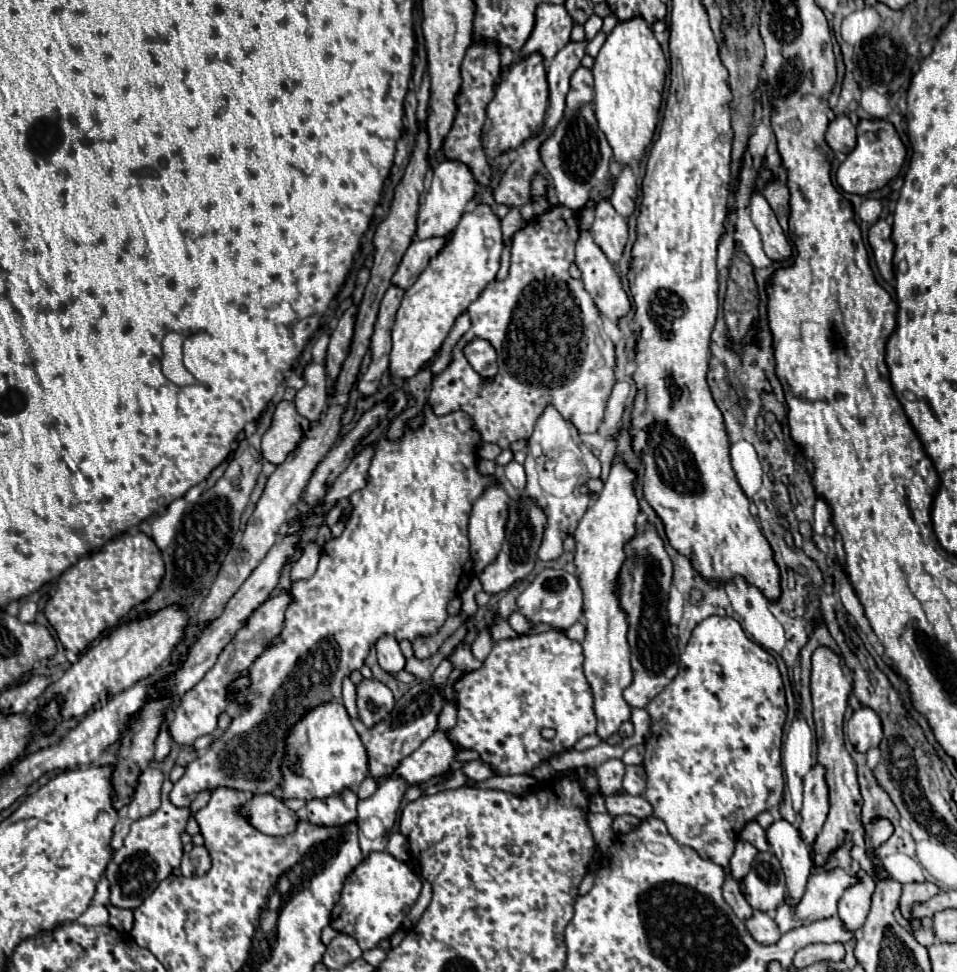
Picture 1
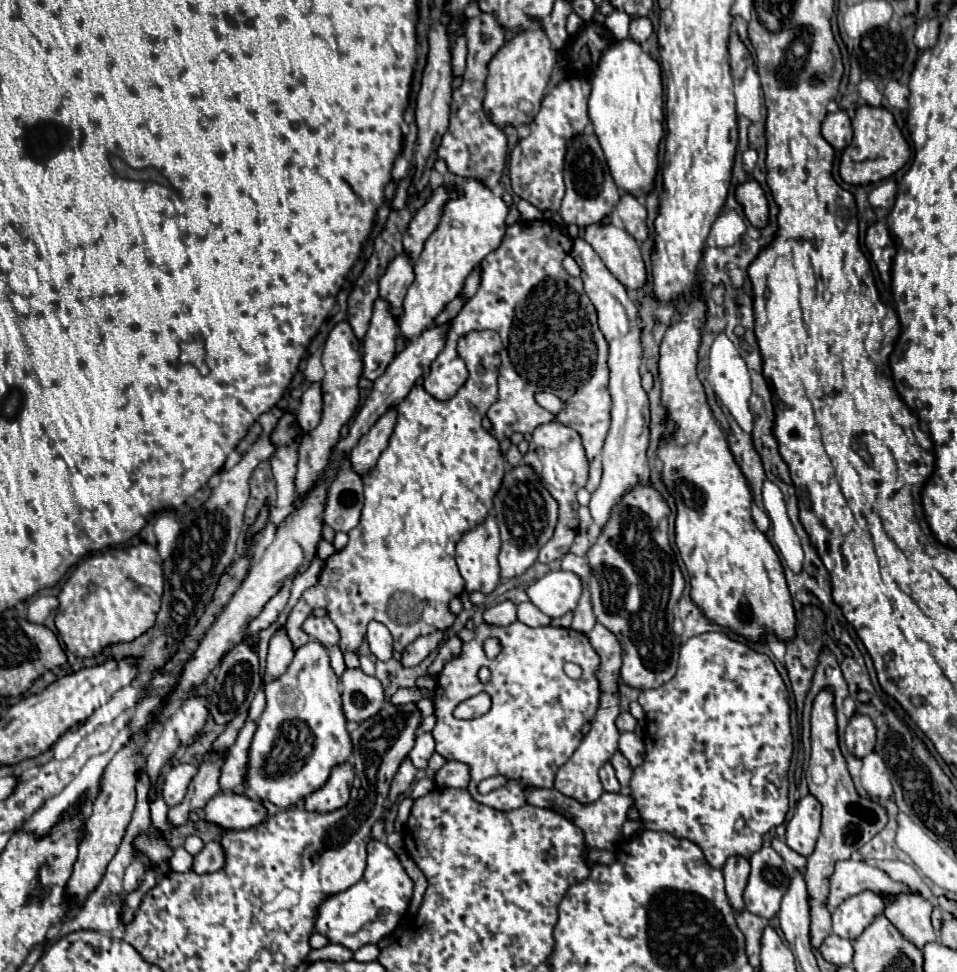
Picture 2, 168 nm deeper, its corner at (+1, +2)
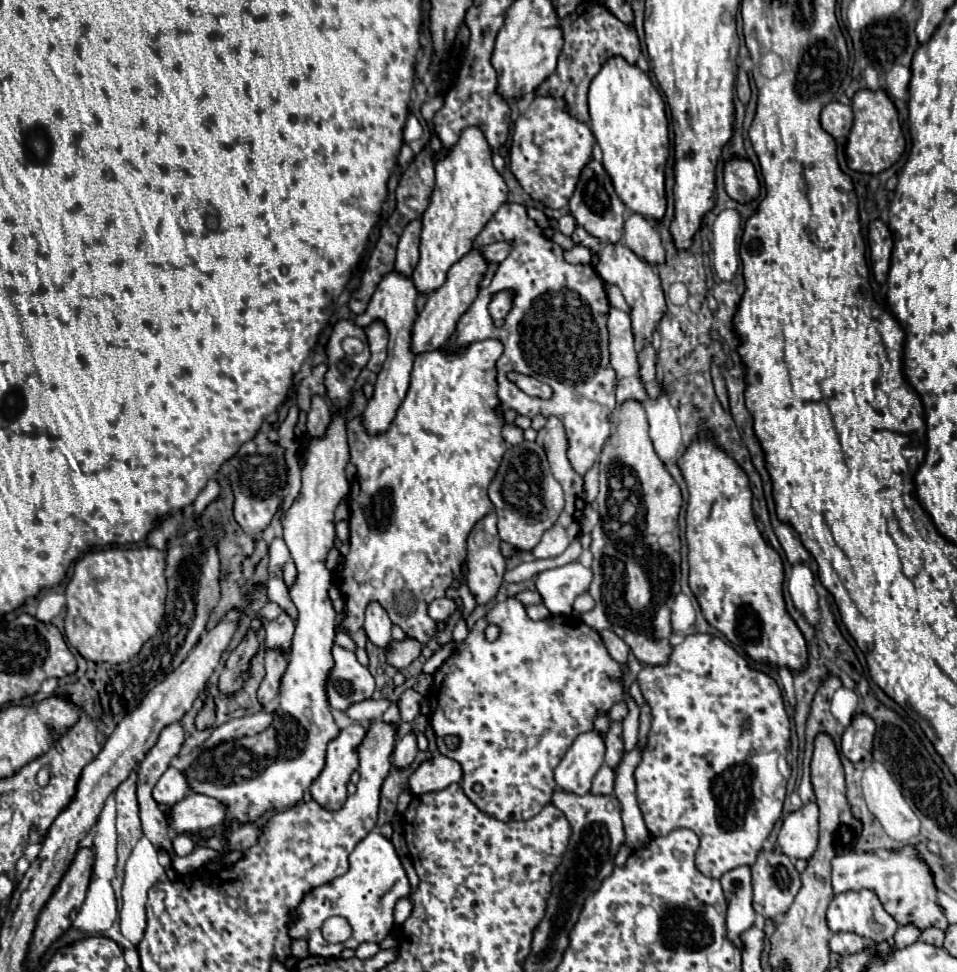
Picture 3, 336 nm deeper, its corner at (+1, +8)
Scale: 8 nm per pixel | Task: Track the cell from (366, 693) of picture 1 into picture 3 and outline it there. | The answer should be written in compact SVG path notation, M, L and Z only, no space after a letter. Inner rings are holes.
M338 645L332 647L334 669L328 679L328 703L332 709L346 711L352 703L360 703L372 697L376 683L366 667L362 667L352 651Z

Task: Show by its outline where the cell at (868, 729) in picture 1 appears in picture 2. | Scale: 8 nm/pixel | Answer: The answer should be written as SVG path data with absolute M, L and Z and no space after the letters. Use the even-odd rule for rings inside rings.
M854 715L846 727L846 747L856 757L862 759L874 751L876 743L876 727L870 717Z

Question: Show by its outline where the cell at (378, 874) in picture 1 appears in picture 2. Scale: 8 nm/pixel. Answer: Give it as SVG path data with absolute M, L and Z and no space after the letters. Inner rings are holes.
M370 839L368 859L362 879L352 887L348 887L346 891L330 895L320 903L314 929L322 933L328 939L328 943L344 945L350 951L356 951L368 943L376 945L382 937L394 931L400 917L406 913L412 897L412 887L414 883L406 875L396 853L386 843L378 839Z

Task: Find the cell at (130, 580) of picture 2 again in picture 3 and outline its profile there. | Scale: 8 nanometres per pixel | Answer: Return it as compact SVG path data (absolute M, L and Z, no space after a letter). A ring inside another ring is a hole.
M110 547L88 551L76 561L74 575L64 593L64 633L68 643L78 649L84 659L96 663L128 661L158 631L164 615L166 591L162 551L154 547Z

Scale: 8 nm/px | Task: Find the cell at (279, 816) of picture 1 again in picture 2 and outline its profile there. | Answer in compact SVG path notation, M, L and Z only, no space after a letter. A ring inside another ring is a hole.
M218 793L202 807L202 819L226 831L256 827L266 819L266 809L258 801L250 801L238 793Z

